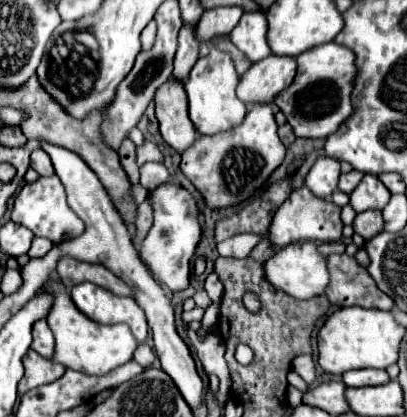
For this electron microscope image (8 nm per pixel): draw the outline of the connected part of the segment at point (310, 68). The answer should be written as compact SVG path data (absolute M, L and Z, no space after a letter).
M327 42L297 56L297 76L275 96L275 104L287 116L295 136L327 138L351 116L351 92L355 88L355 54L337 42Z

